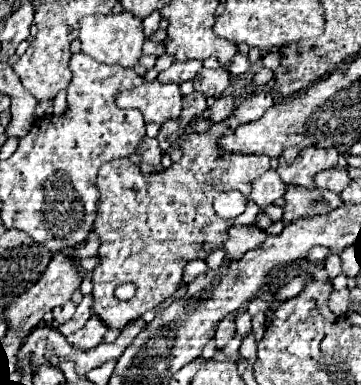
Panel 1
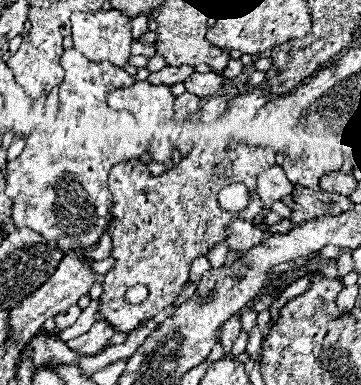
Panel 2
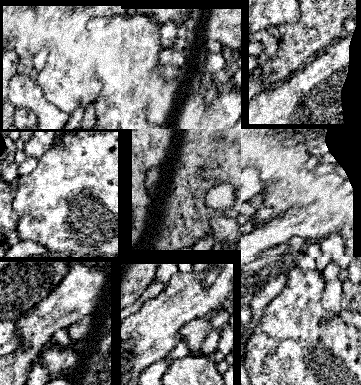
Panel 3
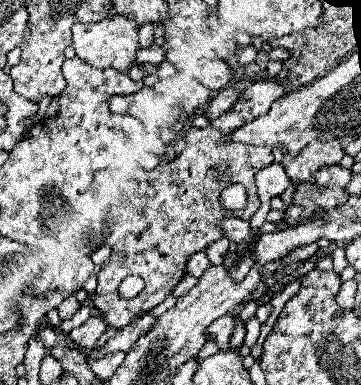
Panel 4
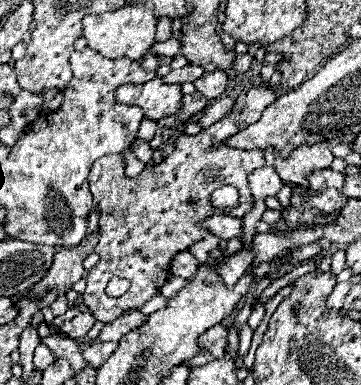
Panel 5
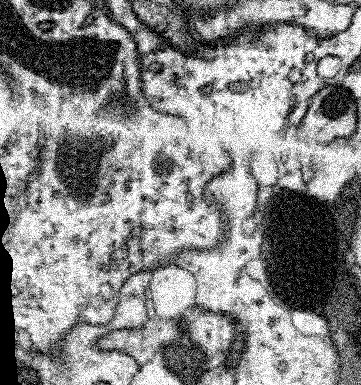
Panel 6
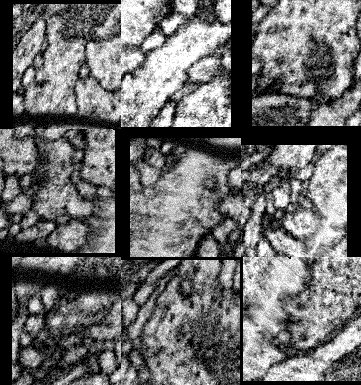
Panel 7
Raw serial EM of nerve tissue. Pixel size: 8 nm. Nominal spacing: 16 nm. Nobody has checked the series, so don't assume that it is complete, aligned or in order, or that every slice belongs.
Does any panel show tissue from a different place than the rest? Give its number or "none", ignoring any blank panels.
6

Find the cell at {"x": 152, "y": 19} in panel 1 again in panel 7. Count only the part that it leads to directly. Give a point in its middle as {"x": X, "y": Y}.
{"x": 12, "y": 189}

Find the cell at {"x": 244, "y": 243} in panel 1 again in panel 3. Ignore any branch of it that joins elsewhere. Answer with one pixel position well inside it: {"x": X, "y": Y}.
{"x": 225, "y": 230}

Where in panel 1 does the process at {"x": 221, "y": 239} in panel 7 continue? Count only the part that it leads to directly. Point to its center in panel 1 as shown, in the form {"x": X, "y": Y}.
{"x": 215, "y": 261}

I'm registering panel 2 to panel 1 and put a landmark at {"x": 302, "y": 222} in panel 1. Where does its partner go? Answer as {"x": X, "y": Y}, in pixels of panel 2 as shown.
{"x": 313, "y": 222}

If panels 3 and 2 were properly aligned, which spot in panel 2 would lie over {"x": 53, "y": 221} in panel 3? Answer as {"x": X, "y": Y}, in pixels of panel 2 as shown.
{"x": 44, "y": 208}

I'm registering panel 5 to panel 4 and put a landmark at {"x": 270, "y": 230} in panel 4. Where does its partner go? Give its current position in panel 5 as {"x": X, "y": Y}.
{"x": 267, "y": 229}

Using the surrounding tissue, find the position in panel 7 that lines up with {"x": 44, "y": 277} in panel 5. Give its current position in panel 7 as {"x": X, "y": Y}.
{"x": 267, "y": 156}

